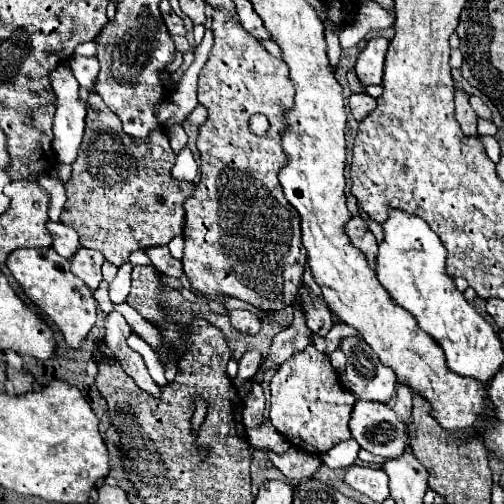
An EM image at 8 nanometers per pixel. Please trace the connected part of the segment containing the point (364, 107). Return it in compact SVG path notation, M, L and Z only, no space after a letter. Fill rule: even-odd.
M352 93L352 97L348 99L348 105L354 119L362 121L368 117L368 113L376 109L376 99L372 99L368 93Z

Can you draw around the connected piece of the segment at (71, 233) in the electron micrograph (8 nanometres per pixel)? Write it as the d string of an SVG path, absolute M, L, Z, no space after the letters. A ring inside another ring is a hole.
M48 221L46 229L52 235L52 249L58 255L70 259L78 251L78 247L80 247L78 233L72 227L68 227L64 223L52 223L52 221Z

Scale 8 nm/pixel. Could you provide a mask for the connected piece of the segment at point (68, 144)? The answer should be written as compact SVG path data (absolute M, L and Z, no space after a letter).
M62 65L60 69L56 69L52 73L52 87L56 89L56 115L54 115L54 141L52 141L52 149L58 157L60 163L68 163L72 165L78 157L78 149L80 143L84 139L84 129L86 129L86 107L80 103L78 97L78 81L72 77L72 69L68 69L68 65Z

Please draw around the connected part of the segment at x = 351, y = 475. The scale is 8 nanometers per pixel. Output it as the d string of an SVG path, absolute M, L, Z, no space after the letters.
M350 465L344 469L344 481L376 503L382 503L388 497L388 475L382 469Z

